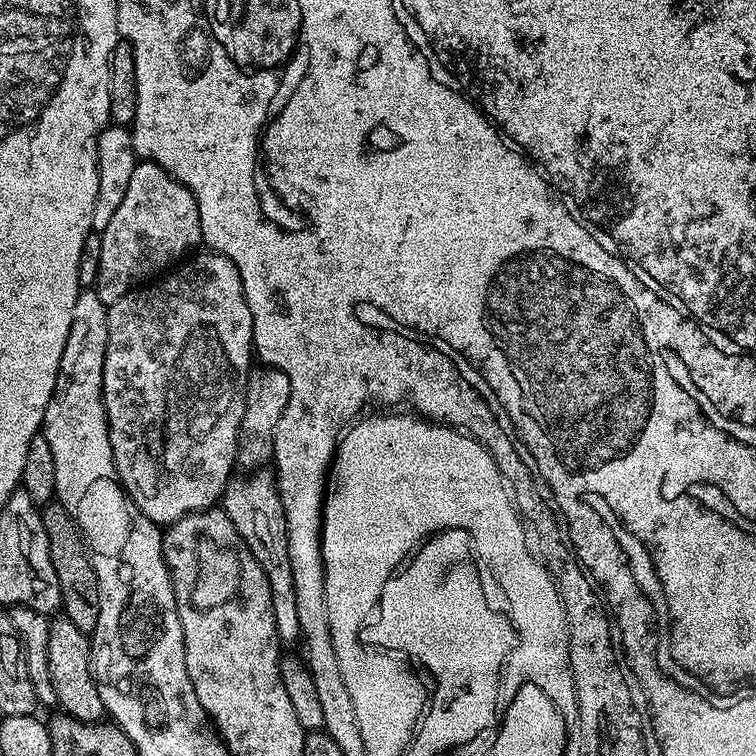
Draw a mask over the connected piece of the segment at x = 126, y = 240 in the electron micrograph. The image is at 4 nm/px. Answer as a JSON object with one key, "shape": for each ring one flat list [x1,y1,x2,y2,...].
{"shape":[[137,163,134,174,130,177,130,183,126,185,126,195,123,196,122,203,118,205,118,210,114,210,109,224,99,233,99,238,100,261,94,291,98,294,98,298,102,298,104,304,109,305,118,302,118,298,131,292,133,288,151,281,157,274,171,269,177,261,193,251,191,248,195,244,201,243,196,200,186,186,179,184,174,177,161,170,156,164]]}

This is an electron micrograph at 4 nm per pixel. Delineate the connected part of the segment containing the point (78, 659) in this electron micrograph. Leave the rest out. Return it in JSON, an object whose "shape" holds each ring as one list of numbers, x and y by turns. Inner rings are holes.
{"shape":[[60,614,49,623,50,642,48,661,50,662,50,682,54,686,59,707,67,715,95,724,105,719,104,703,98,694,96,679,92,677,92,641,89,633,78,630,70,618]]}

